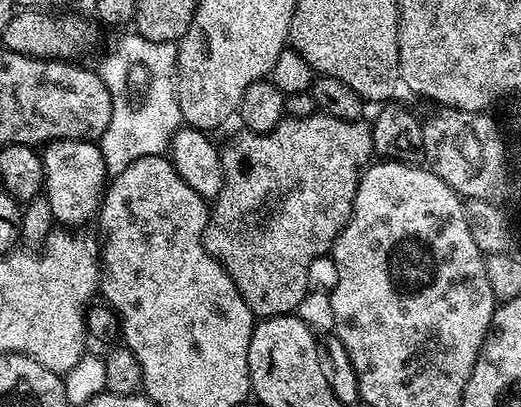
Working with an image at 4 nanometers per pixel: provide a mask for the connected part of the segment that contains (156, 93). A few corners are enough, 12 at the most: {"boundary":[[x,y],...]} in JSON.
{"boundary":[[124,37],[99,72],[112,114],[98,144],[115,175],[182,128],[172,43]]}

